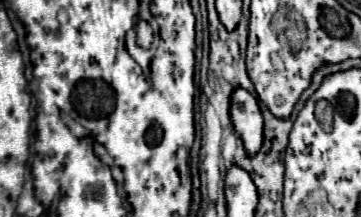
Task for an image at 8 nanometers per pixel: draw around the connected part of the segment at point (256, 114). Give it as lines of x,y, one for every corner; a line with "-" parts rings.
236,89
232,93
232,123
236,133
240,135
246,153
252,157
254,153
258,153
258,149
262,147
262,127
264,127
264,119
258,107
258,101
252,93
248,93
246,89

